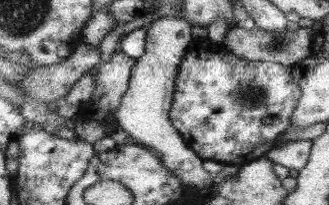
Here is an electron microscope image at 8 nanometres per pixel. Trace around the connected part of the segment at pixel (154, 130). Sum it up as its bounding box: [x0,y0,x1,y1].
[113,16,213,189]

